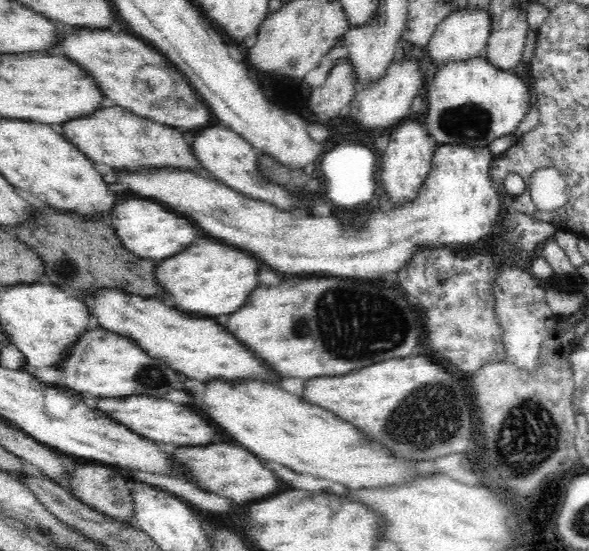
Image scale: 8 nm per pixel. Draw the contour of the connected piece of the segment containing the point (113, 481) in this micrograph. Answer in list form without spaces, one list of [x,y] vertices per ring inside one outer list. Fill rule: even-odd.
[[[78,464],[72,478],[68,479],[70,479],[70,486],[72,486],[71,492],[84,504],[120,522],[133,520],[134,501],[130,498],[126,477],[122,476],[122,472],[117,468],[100,464]]]

